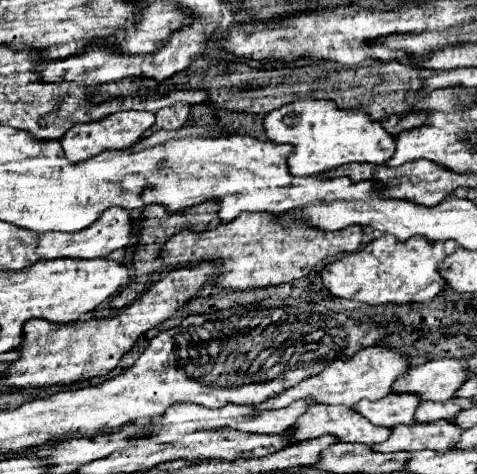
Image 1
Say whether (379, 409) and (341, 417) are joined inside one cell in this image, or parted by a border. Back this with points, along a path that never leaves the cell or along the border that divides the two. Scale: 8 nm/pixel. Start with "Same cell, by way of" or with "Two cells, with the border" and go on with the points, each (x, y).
Two cells, with the border (353, 407), (357, 413), (368, 418), (373, 425), (393, 428)

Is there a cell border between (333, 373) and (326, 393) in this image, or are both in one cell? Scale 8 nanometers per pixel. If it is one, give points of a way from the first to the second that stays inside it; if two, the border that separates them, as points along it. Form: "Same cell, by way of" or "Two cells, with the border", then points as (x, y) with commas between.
Same cell, by way of (331, 384)

